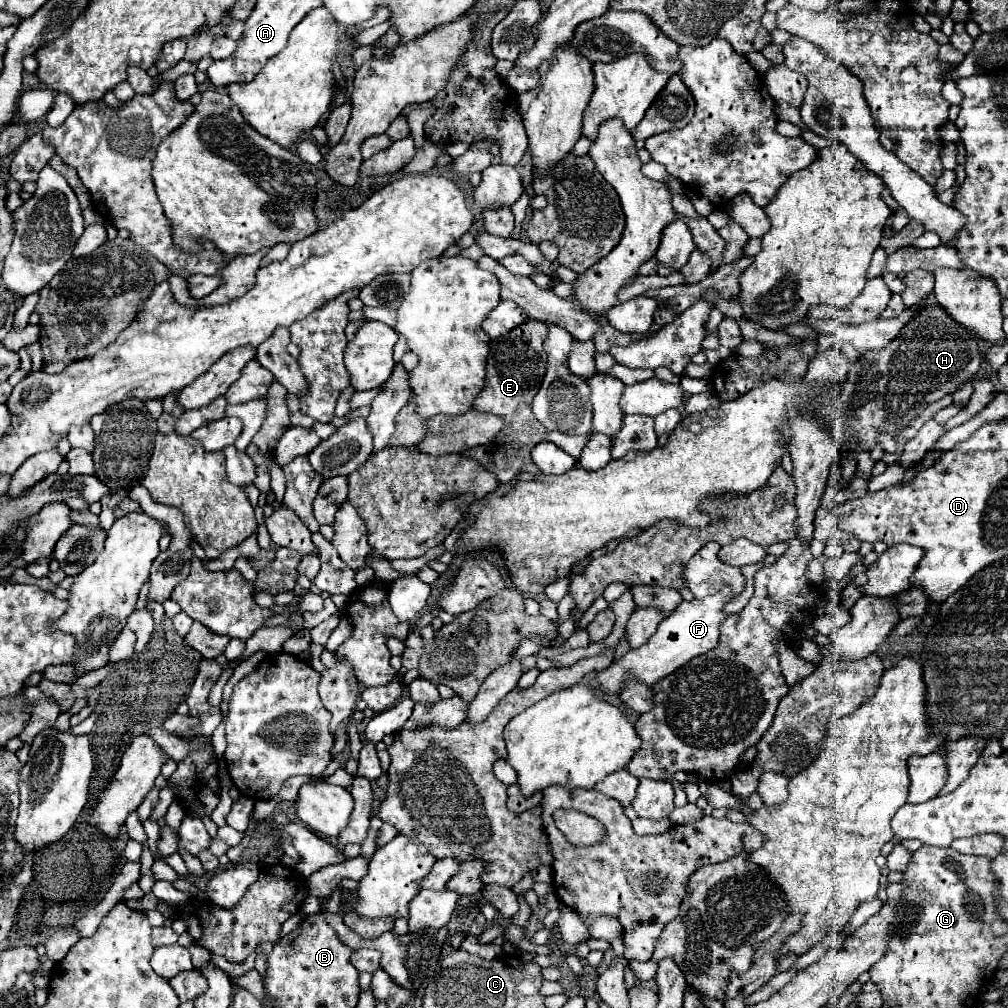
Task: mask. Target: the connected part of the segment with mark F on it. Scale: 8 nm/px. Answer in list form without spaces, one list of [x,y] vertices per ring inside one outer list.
[[[725,583],[715,595],[709,595],[705,599],[693,599],[693,601],[683,601],[669,617],[665,617],[655,635],[641,645],[641,649],[633,649],[633,653],[627,653],[619,661],[613,661],[605,671],[597,673],[597,683],[601,685],[603,691],[609,693],[619,693],[621,691],[621,679],[625,673],[635,673],[639,681],[643,681],[647,687],[651,687],[657,679],[667,677],[681,665],[685,665],[689,659],[703,655],[719,645],[719,635],[721,635],[721,625],[727,619],[727,613],[723,611],[727,603],[735,599],[733,587]]]

